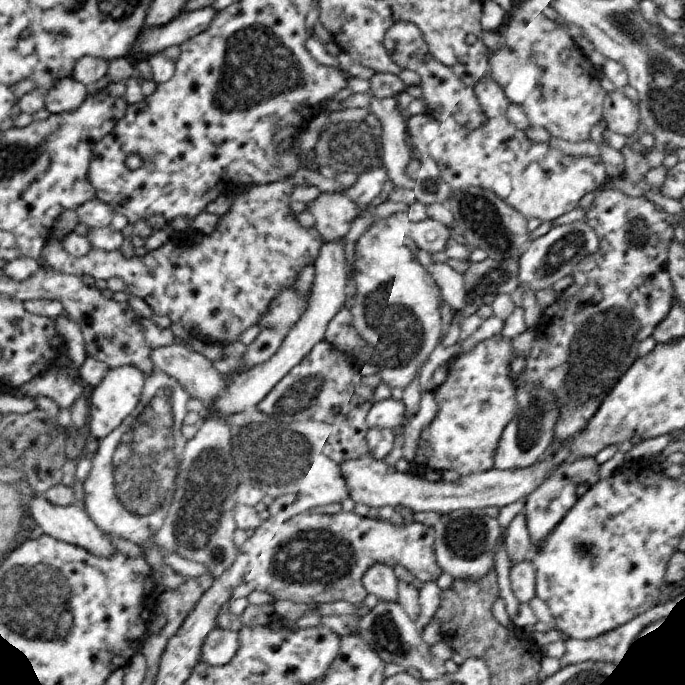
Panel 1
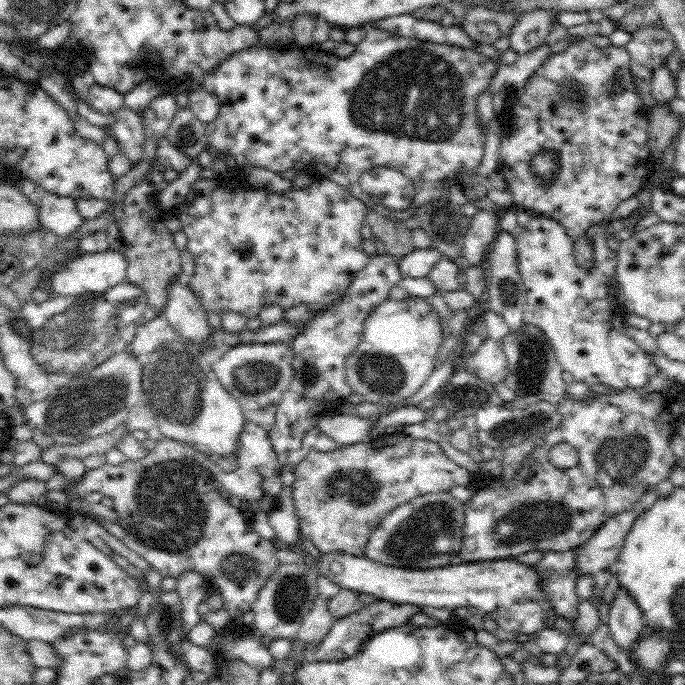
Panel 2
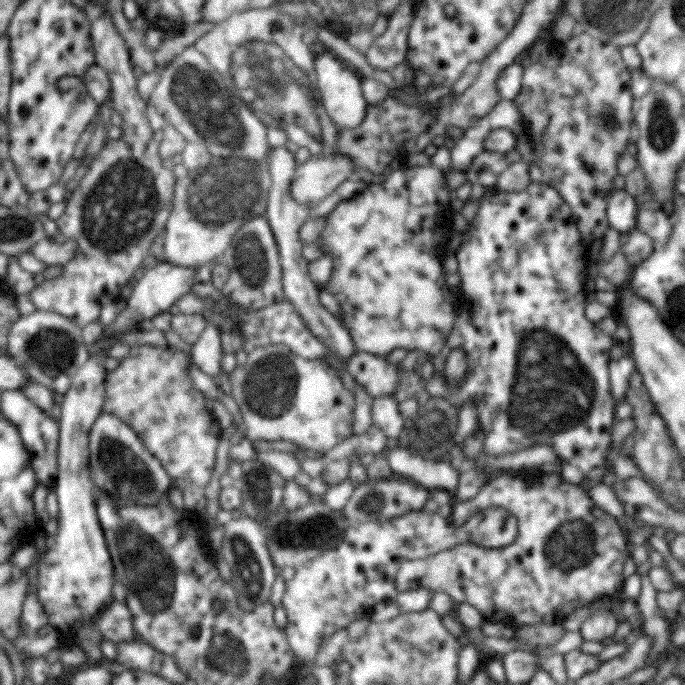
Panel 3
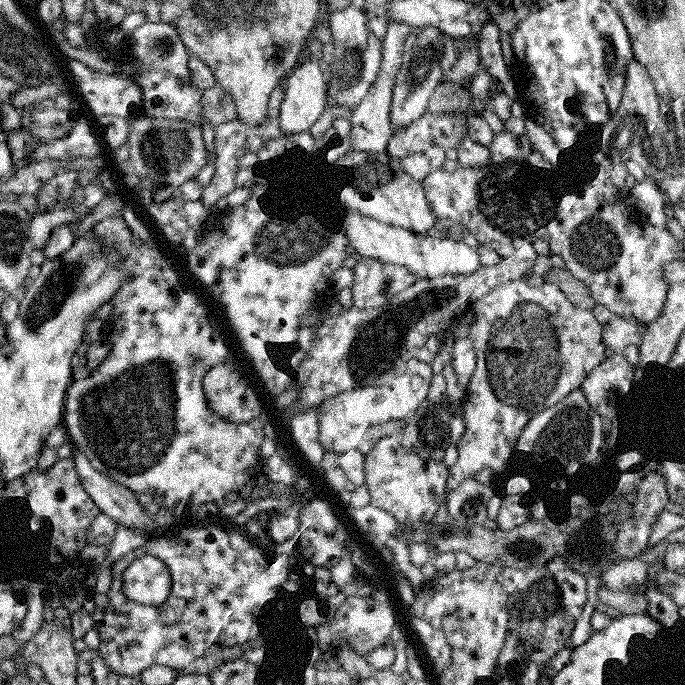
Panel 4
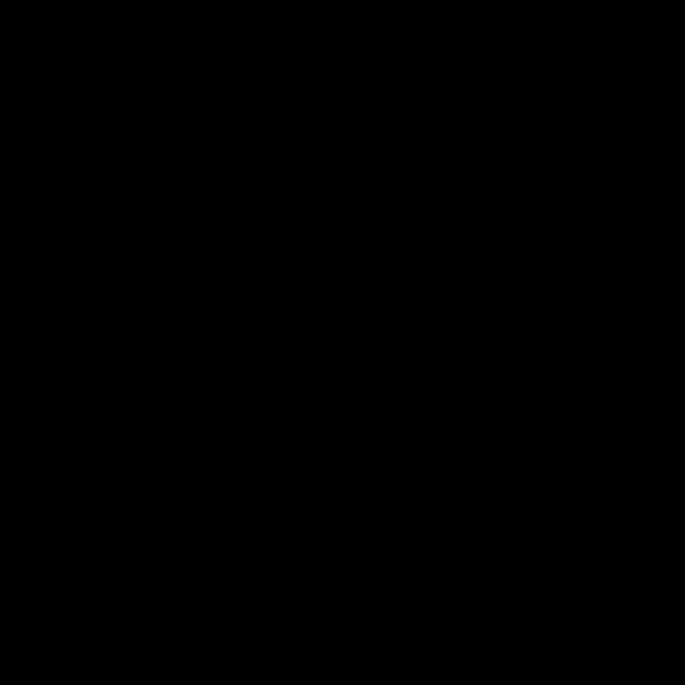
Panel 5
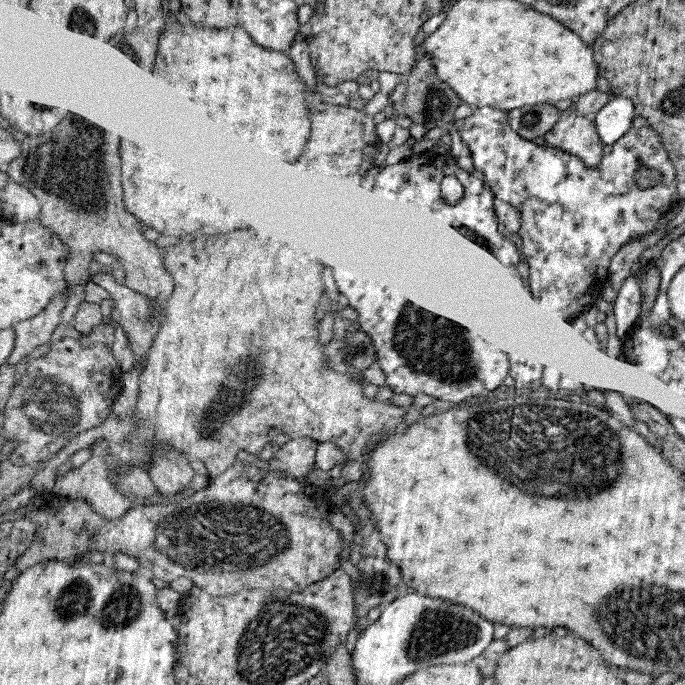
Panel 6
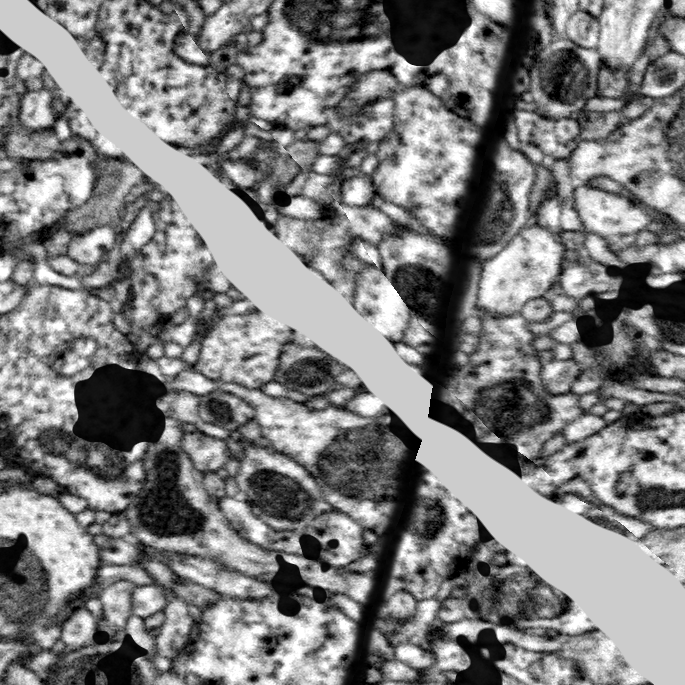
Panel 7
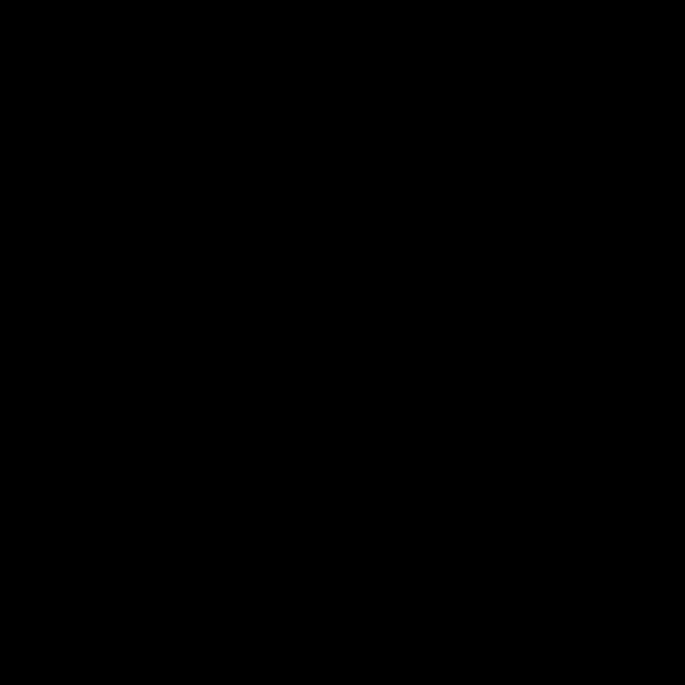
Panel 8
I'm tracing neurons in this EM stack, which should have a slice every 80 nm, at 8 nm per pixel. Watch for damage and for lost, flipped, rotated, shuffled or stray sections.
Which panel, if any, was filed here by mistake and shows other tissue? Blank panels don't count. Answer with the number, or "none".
6

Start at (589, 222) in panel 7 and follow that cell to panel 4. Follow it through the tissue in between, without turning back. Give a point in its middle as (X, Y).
(306, 98)

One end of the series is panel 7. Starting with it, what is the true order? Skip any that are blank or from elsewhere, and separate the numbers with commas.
7, 4, 2, 3, 1

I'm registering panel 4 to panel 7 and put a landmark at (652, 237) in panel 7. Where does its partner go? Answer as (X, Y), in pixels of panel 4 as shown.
(335, 56)

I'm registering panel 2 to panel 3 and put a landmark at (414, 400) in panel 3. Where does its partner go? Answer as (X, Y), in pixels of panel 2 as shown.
(412, 229)

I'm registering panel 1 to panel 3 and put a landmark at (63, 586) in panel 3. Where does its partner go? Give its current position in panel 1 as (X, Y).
(668, 408)

